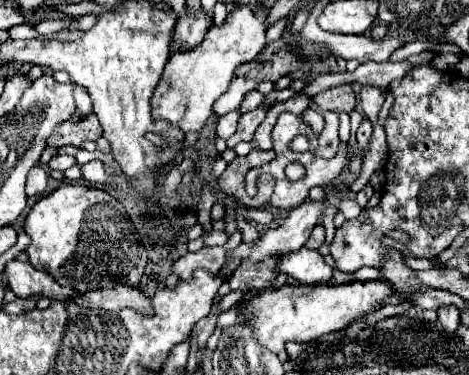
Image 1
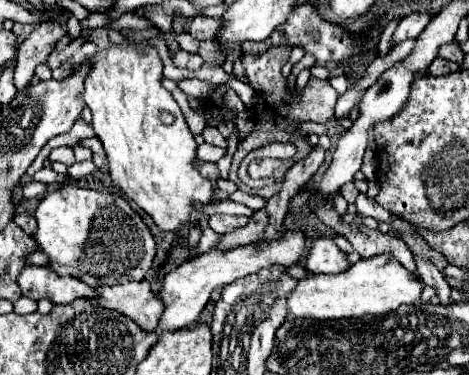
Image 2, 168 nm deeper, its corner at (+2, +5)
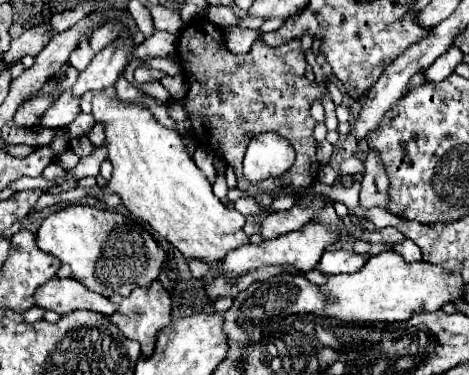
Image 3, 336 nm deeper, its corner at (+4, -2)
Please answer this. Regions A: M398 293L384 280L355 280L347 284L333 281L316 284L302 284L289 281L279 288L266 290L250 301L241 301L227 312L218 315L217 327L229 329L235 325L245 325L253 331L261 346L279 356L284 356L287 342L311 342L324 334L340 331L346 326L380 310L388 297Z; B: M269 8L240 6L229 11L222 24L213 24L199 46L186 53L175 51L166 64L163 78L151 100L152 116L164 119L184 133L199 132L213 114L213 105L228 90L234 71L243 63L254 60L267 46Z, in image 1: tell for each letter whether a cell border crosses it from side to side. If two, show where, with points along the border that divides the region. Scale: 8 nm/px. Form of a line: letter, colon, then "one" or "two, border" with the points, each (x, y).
A: one
B: one

